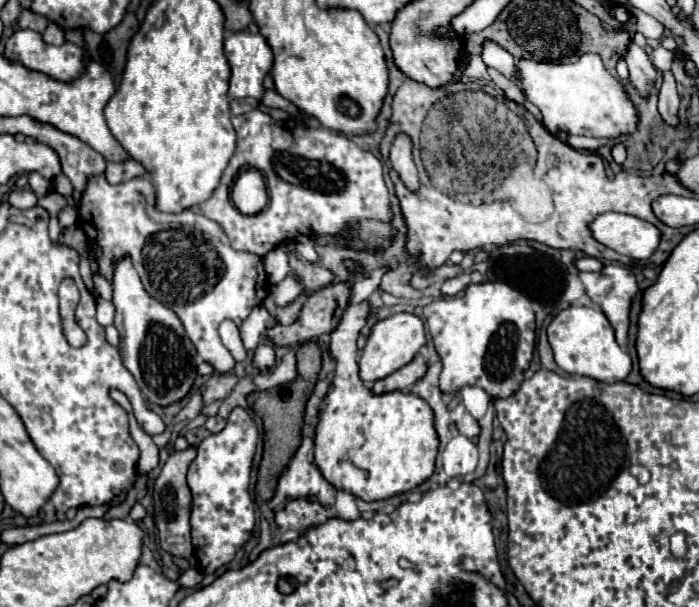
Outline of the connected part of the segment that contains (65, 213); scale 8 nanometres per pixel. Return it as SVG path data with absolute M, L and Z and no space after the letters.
M67 206L61 209L58 212L58 222L62 228L66 228L66 226L72 226L72 224L76 224L78 219L78 214L75 208Z

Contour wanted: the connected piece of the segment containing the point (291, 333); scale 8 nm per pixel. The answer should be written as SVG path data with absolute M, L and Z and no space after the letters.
M346 280L346 282L330 284L330 286L314 292L314 294L310 294L308 300L306 300L306 304L302 306L302 312L300 312L298 322L292 324L292 326L282 326L282 324L272 326L268 330L268 338L276 346L294 346L294 344L302 344L304 340L314 340L314 338L318 338L322 334L330 334L338 326L338 322L342 318L342 312L348 306L350 288L352 288L352 284L350 284L350 280Z

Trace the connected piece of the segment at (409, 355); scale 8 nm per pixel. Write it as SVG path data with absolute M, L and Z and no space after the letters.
M394 314L392 318L386 318L382 322L378 322L372 328L372 334L362 350L362 358L360 358L360 378L364 382L376 382L382 380L386 376L390 376L392 372L396 372L398 368L406 366L416 354L418 350L426 344L426 332L424 332L424 322L414 316L414 314Z

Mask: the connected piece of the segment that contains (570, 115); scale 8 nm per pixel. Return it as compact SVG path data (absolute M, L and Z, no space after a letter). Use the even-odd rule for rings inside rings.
M584 54L574 64L550 64L550 62L534 62L534 60L518 60L518 72L522 80L522 90L526 98L536 104L546 120L546 128L552 134L592 134L594 138L618 138L636 132L640 122L638 110L630 96L624 92L624 84L602 64L600 56Z

